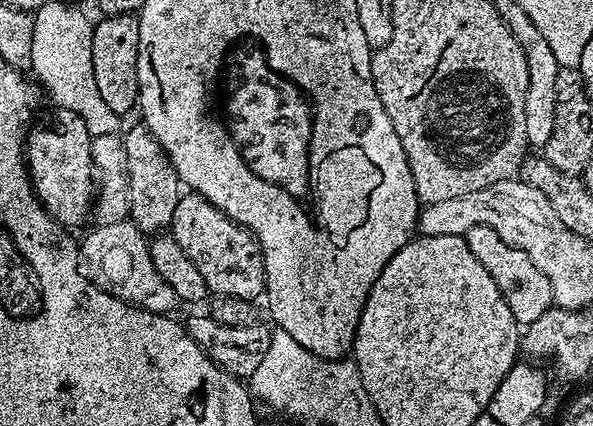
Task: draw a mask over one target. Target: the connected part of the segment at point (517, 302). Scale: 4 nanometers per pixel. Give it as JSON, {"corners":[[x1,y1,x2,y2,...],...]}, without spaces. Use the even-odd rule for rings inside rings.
{"corners":[[475,225,470,231,465,232,464,237,471,253,479,257,479,265,483,265,483,269,491,273,495,285,499,285,499,293,503,293,518,324,534,323,554,306,551,281,543,277,539,269,535,269,535,261,531,261,527,253,515,249,515,245,507,245,507,241,503,241,503,237,499,237,499,233,495,233,495,229,487,225]]}

